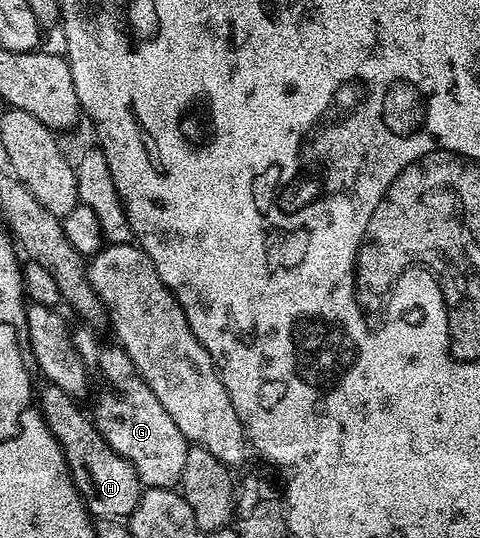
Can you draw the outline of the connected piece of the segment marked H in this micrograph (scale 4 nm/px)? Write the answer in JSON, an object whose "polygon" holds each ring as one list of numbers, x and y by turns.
{"polygon":[[47,384,44,392,40,391,37,396,39,410,42,412,53,438,63,451,63,457,67,468,71,471,71,477,75,488,82,498,92,517,101,520,117,520,130,518,137,506,141,495,139,476,133,470,133,466,99,432,94,419,87,416,78,408,76,397,65,394,56,384]]}

